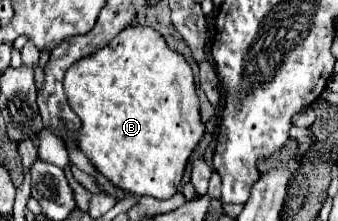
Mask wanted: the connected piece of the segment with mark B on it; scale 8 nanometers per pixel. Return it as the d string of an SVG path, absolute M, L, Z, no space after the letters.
M131 26L119 32L101 52L79 60L65 74L65 94L69 106L81 118L81 152L93 166L117 188L135 196L171 198L183 178L187 160L205 134L199 114L199 96L195 92L193 72L187 60L171 50L165 38L149 26Z

